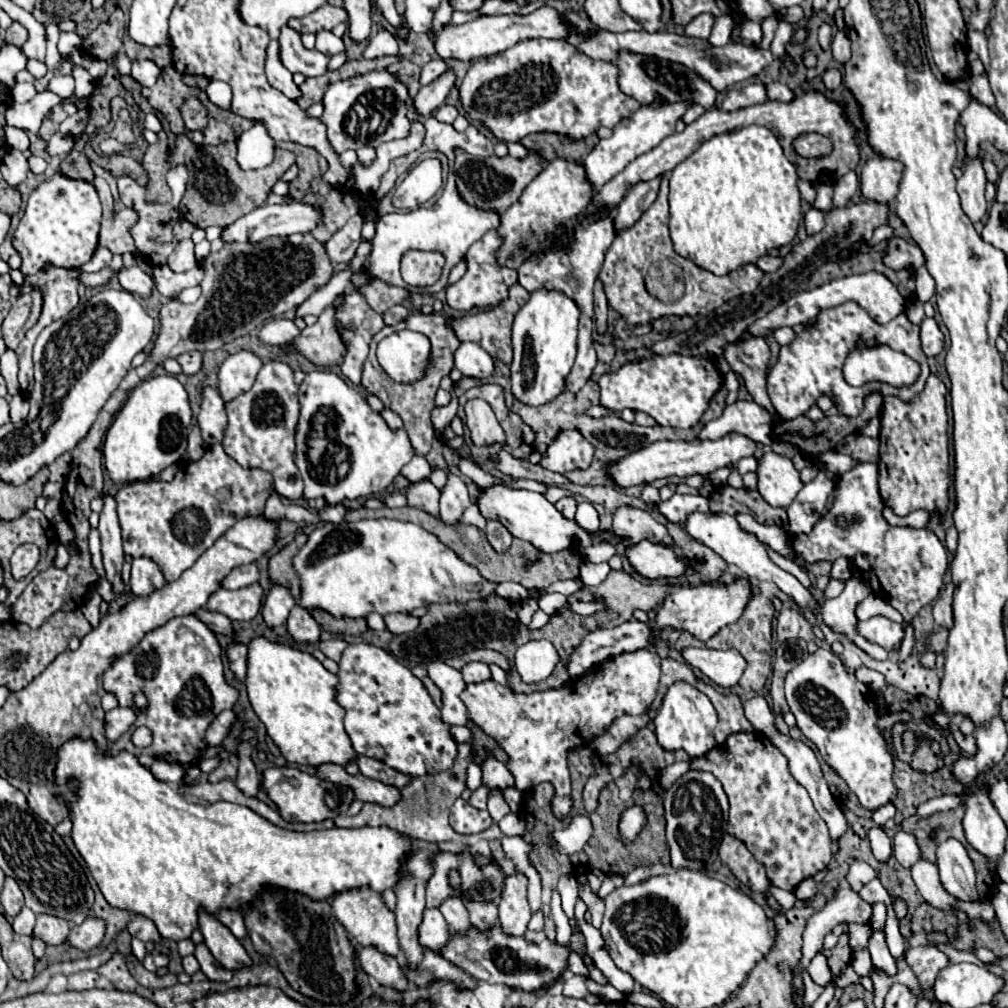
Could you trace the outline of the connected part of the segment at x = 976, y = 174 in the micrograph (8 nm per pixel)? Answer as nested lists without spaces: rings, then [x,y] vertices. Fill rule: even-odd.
[[[963,157],[963,175],[957,179],[957,193],[961,197],[961,207],[971,221],[979,221],[985,215],[985,185],[987,177],[983,171],[983,157]]]

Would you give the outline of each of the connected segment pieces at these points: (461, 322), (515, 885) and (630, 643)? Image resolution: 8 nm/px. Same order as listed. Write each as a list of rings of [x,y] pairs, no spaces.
[[[515,283],[515,285],[509,287],[509,297],[505,301],[501,301],[501,305],[497,305],[497,307],[493,307],[489,311],[450,318],[449,324],[459,341],[479,343],[493,359],[499,359],[505,365],[509,365],[511,363],[511,357],[513,357],[513,353],[511,353],[511,323],[513,323],[515,313],[519,311],[519,307],[527,299],[529,299],[529,293],[519,283]]]
[[[519,871],[505,875],[505,889],[499,903],[501,929],[509,935],[523,935],[531,919],[527,901],[527,877]]]
[[[635,619],[613,629],[593,629],[573,651],[569,659],[569,675],[571,679],[581,677],[609,657],[617,657],[625,651],[643,649],[647,643],[655,643],[657,635],[659,633],[651,627],[651,621],[639,623]]]

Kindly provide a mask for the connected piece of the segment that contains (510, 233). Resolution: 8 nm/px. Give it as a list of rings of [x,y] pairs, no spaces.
[[[565,157],[553,159],[523,191],[521,199],[511,205],[499,225],[499,235],[503,237],[503,245],[497,251],[497,259],[501,265],[517,269],[539,245],[545,241],[547,233],[555,227],[573,221],[581,211],[587,209],[593,197],[593,185],[587,179],[585,167],[579,161],[565,161]]]

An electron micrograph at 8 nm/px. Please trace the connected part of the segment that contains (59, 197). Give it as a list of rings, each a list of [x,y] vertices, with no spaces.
[[[55,173],[53,177],[39,183],[39,187],[31,193],[29,203],[25,207],[25,213],[13,233],[13,247],[17,249],[22,259],[21,272],[25,275],[37,273],[45,263],[53,263],[55,267],[81,267],[91,259],[91,255],[97,249],[97,237],[99,237],[99,225],[101,225],[101,201],[95,191],[95,187],[81,179],[71,179],[61,173]]]

